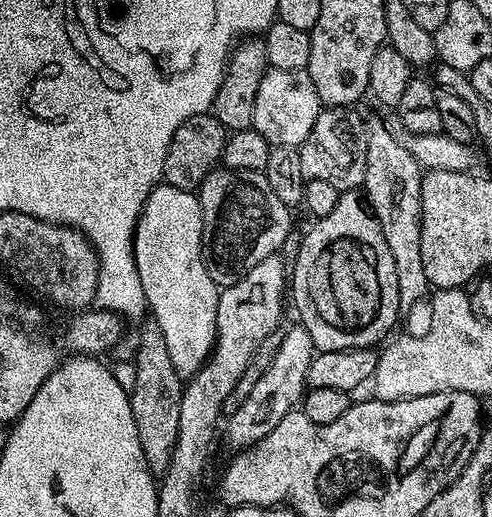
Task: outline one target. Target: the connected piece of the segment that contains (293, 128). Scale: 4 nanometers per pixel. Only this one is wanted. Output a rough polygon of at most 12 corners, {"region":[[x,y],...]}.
{"region":[[267,69],[252,129],[301,146],[324,109],[307,70]]}

